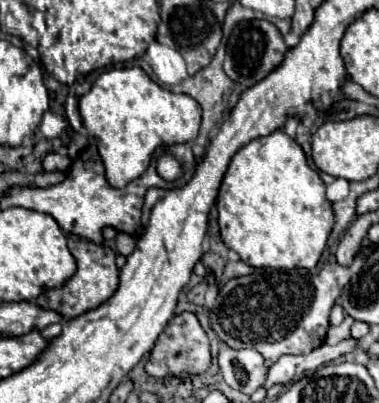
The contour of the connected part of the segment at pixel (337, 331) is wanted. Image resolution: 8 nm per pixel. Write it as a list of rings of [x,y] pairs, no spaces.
[[[344,318],[344,322],[340,326],[330,326],[328,328],[328,334],[326,334],[326,344],[334,346],[338,342],[342,342],[344,338],[350,336],[350,326],[352,326],[352,318]]]

